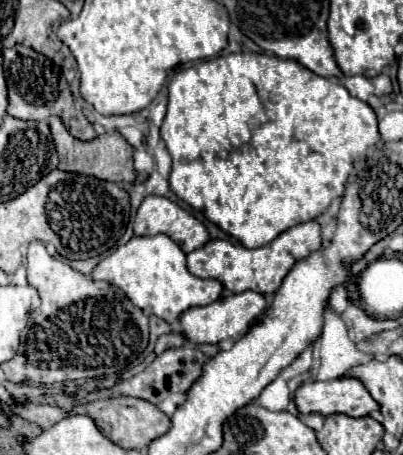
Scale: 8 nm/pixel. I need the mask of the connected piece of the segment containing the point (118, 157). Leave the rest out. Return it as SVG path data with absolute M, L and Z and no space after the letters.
M49 117L51 135L55 141L55 149L59 153L59 169L61 171L73 171L81 175L93 175L97 179L113 181L113 183L133 183L137 173L133 169L133 147L123 139L121 133L105 133L91 141L79 141L73 135L69 135L67 127L61 123L59 117Z

